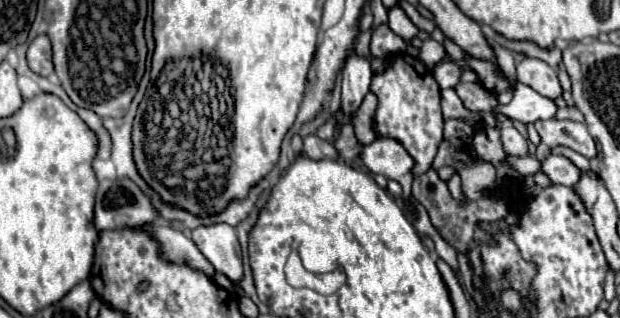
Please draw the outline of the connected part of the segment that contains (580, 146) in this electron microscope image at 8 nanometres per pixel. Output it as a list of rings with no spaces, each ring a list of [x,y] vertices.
[[[549,119],[549,121],[535,121],[533,125],[541,135],[541,145],[536,149],[536,158],[539,161],[544,160],[549,153],[549,149],[553,149],[555,145],[571,147],[577,153],[585,155],[587,159],[597,155],[595,141],[591,139],[585,123]]]

